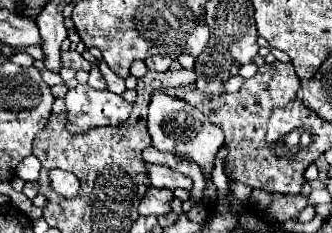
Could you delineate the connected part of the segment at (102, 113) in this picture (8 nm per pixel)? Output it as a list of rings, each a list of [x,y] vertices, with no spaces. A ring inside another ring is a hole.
[[[90,85],[70,89],[64,101],[68,109],[68,129],[72,133],[100,125],[122,125],[132,109],[132,103],[122,95],[114,95],[106,89],[92,89]]]

